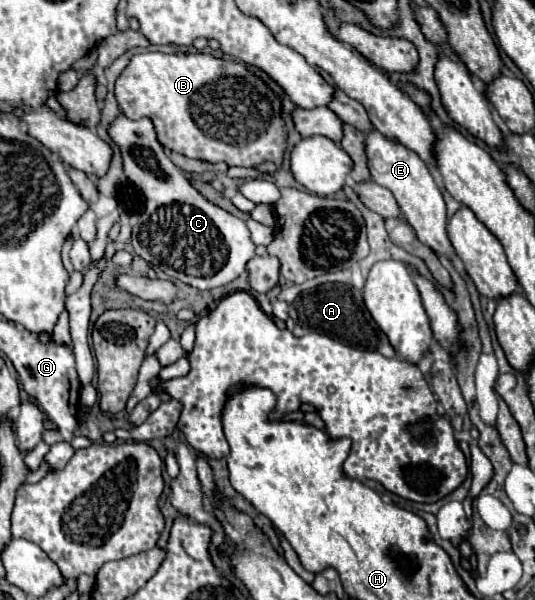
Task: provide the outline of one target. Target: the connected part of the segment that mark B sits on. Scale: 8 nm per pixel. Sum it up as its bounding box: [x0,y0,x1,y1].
[114,52,286,168]

